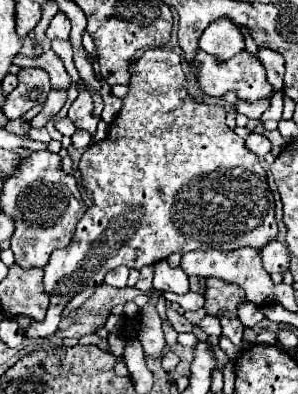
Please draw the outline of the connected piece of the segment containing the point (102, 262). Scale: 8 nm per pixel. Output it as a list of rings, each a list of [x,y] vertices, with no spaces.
[[[147,49],[145,55],[129,69],[129,93],[123,107],[109,125],[107,137],[89,147],[81,161],[81,187],[89,193],[93,205],[77,223],[75,239],[69,247],[51,253],[45,265],[43,285],[51,293],[51,305],[41,323],[31,321],[23,331],[29,339],[41,339],[57,331],[61,311],[67,303],[89,287],[99,287],[107,271],[125,265],[141,269],[167,259],[171,253],[193,249],[263,249],[277,237],[275,203],[259,157],[245,149],[245,143],[225,123],[225,109],[219,105],[195,103],[187,93],[187,79],[181,69],[181,57],[167,49]]]

